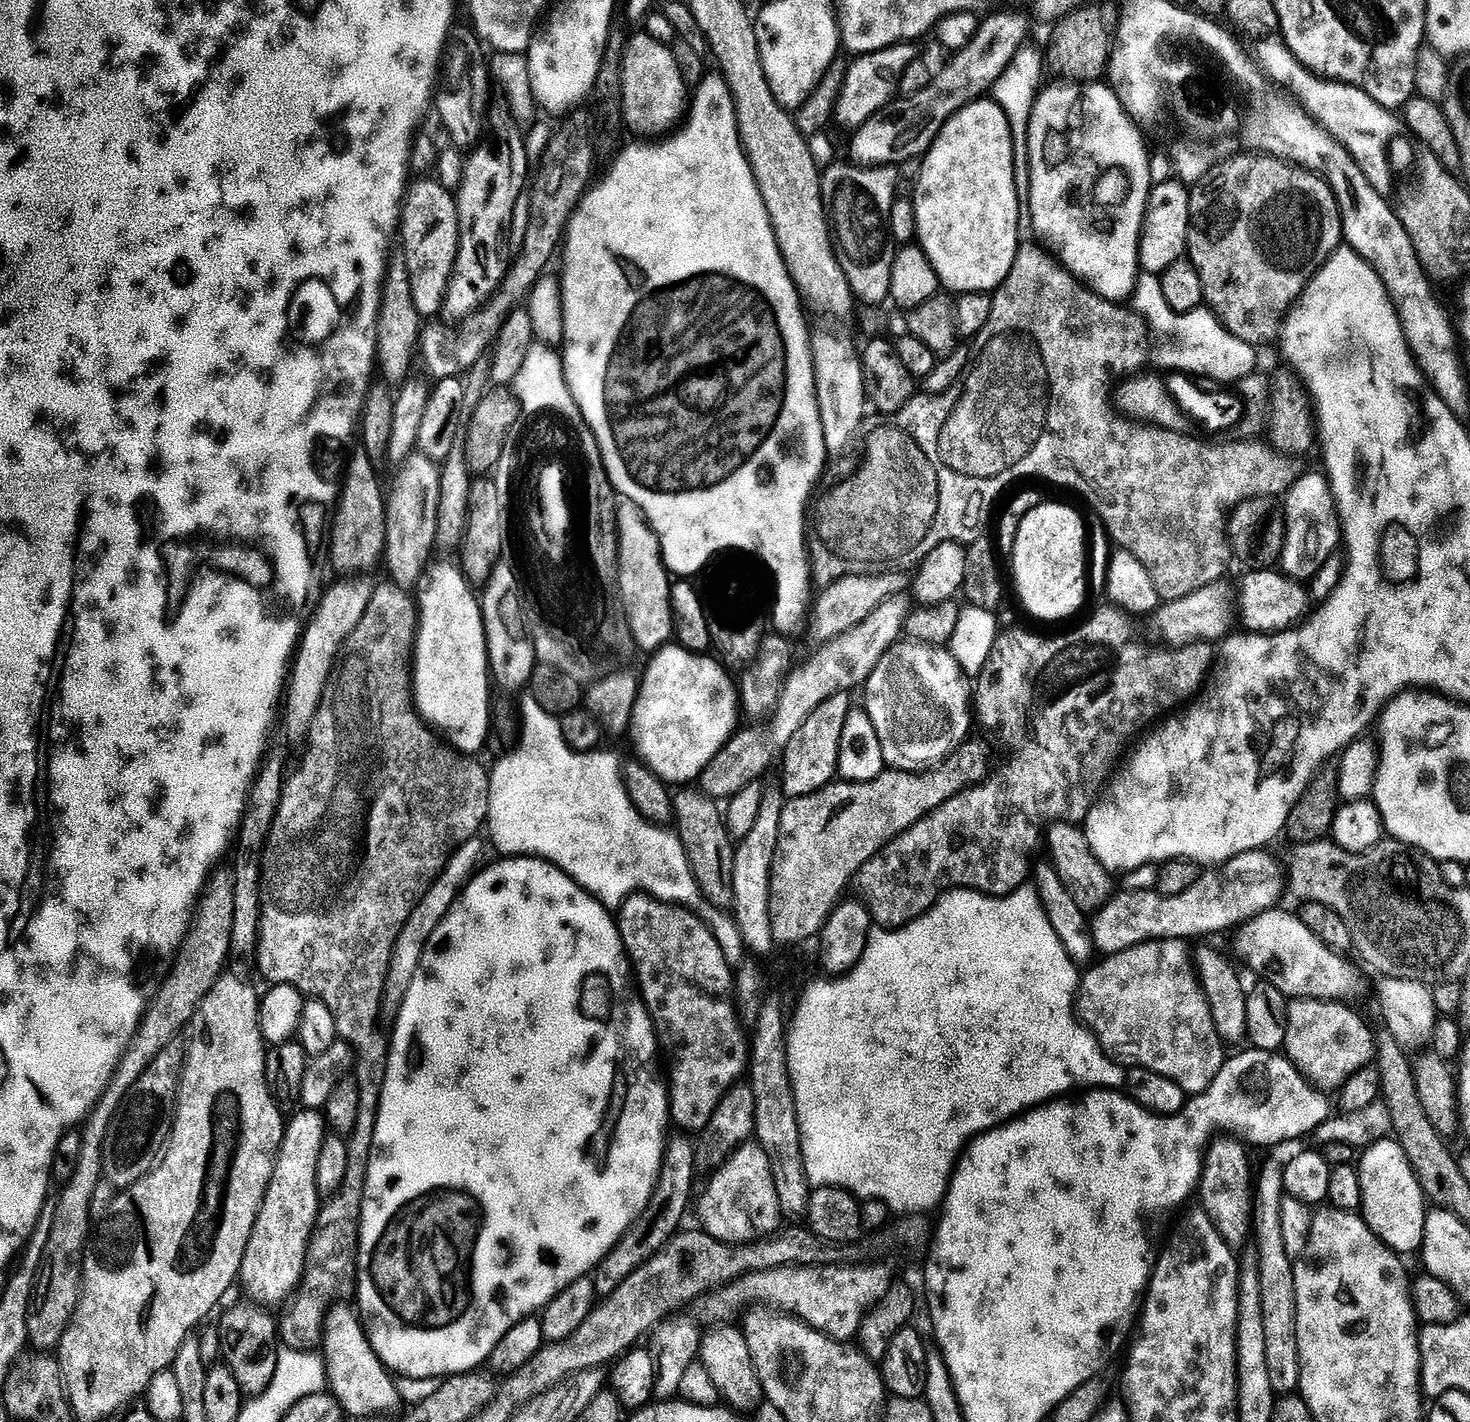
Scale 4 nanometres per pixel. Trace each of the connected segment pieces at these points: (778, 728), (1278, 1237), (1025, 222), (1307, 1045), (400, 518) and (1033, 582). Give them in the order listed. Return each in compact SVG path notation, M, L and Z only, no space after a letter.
M896 596L893 600L884 600L877 608L875 606L871 609L869 616L863 622L854 626L849 632L842 633L841 636L831 640L825 646L819 647L816 657L798 669L785 682L784 689L782 689L782 684L778 692L778 699L775 701L774 711L770 716L772 721L765 728L754 728L758 726L748 726L752 728L741 727L729 741L727 747L713 758L710 766L700 776L698 781L699 789L715 800L722 800L727 797L727 794L738 793L746 785L757 783L762 778L760 776L783 759L790 738L794 738L794 734L798 734L798 730L804 725L806 718L810 718L810 714L814 714L814 710L818 710L818 706L822 706L822 702L826 702L826 698L830 698L838 692L849 693L853 690L852 688L858 686L860 688L867 684L868 679L871 678L871 672L877 666L879 659L886 654L889 647L895 645L901 639L899 636L900 632L902 636L902 629L906 624L905 616L906 611L904 612L904 600L902 597Z
M1276 1150L1264 1164L1264 1170L1259 1171L1258 1181L1254 1190L1254 1241L1260 1254L1260 1269L1263 1274L1263 1317L1266 1318L1266 1366L1270 1369L1270 1386L1274 1386L1277 1397L1285 1398L1300 1391L1300 1350L1298 1334L1296 1333L1296 1290L1294 1288L1293 1260L1286 1254L1286 1246L1282 1246L1282 1202L1286 1191L1284 1189L1284 1166L1288 1163L1289 1153Z
M1041 53L1017 55L1012 66L1004 71L992 86L991 97L997 105L1003 110L1010 122L1012 144L1014 146L1014 180L1015 189L1018 193L1019 206L1019 230L1022 234L1032 231L1033 220L1029 210L1029 188L1030 188L1030 170L1029 170L1029 120L1033 110L1033 102L1036 99L1044 75L1044 58Z
M1292 998L1288 1002L1288 1021L1286 1022L1286 1042L1284 1043L1283 1051L1286 1053L1289 1060L1295 1064L1296 1068L1301 1073L1308 1077L1309 1081L1312 1081L1315 1085L1324 1087L1325 1089L1331 1090L1330 1088L1340 1088L1344 1083L1347 1082L1351 1076L1356 1076L1368 1063L1373 1063L1376 1055L1376 1037L1373 1029L1368 1029L1368 1024L1355 1012L1352 1008L1347 1008L1344 1002L1337 1002L1335 1000L1311 1000L1310 998Z
M416 450L405 458L397 472L400 473L392 489L389 487L386 492L386 542L382 560L388 563L391 583L412 590L421 583L433 559L431 556L436 548L436 535L442 527L439 516L441 469L437 461Z
M1040 504L1021 518L1012 544L1012 580L1025 610L1040 622L1067 621L1067 616L1083 606L1088 592L1084 581L1084 520L1070 505Z

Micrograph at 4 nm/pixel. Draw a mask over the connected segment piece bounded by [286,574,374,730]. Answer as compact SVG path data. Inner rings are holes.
M352 574L349 580L340 580L337 582L336 585L333 586L332 589L329 590L328 593L325 594L324 597L320 600L320 605L316 608L316 613L312 616L312 621L307 621L306 627L303 629L302 632L302 639L299 641L298 644L298 655L295 657L294 665L290 674L290 685L292 682L292 686L290 688L290 694L286 696L286 702L288 698L288 720L290 723L293 724L296 728L301 728L301 730L307 729L309 725L312 723L312 719L316 717L316 711L320 709L320 699L322 698L322 694L324 693L324 688L328 685L328 679L330 678L330 674L332 673L332 669L338 659L338 655L340 654L341 650L344 647L345 642L348 640L348 636L354 630L354 626L358 626L358 622L362 622L362 614L366 614L366 606L370 606L370 598L372 597L372 590L374 587L374 580L371 580L368 576L358 576L362 574Z

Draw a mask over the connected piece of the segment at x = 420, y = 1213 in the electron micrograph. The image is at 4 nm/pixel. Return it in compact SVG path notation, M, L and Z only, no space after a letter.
M530 856L497 859L497 864L489 863L481 867L476 875L468 881L463 892L457 896L454 906L442 918L438 930L430 934L430 942L424 948L422 958L415 965L414 978L407 991L404 992L400 1003L400 1014L396 1018L396 1029L392 1032L392 1044L388 1054L388 1068L384 1079L384 1089L380 1095L380 1109L374 1130L374 1146L372 1157L368 1163L368 1177L364 1201L360 1207L360 1246L358 1249L358 1276L360 1272L360 1304L358 1315L364 1321L364 1330L368 1334L368 1341L378 1354L378 1358L389 1372L409 1381L418 1379L447 1378L459 1376L461 1372L471 1372L479 1369L492 1355L492 1351L506 1337L512 1327L518 1326L528 1317L535 1317L555 1296L562 1294L566 1286L578 1282L584 1276L595 1273L598 1265L614 1250L614 1246L624 1237L628 1227L635 1222L642 1210L650 1202L660 1177L660 1167L664 1161L664 1146L669 1139L670 1131L670 1088L662 1075L662 1068L656 1065L658 1056L658 1041L656 1039L656 1025L648 1007L644 1005L644 998L638 991L637 981L634 979L632 961L624 949L620 937L619 923L613 913L605 908L600 901L595 900L586 889L547 860Z

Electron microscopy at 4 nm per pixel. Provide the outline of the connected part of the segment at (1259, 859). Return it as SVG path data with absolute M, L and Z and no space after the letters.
M1266 850L1247 852L1230 858L1225 864L1209 867L1176 896L1163 896L1157 890L1117 891L1091 917L1090 933L1095 951L1104 956L1113 956L1147 940L1187 941L1188 936L1212 938L1208 936L1224 932L1227 928L1235 930L1258 914L1269 912L1281 903L1279 900L1284 895L1284 877L1269 854Z

